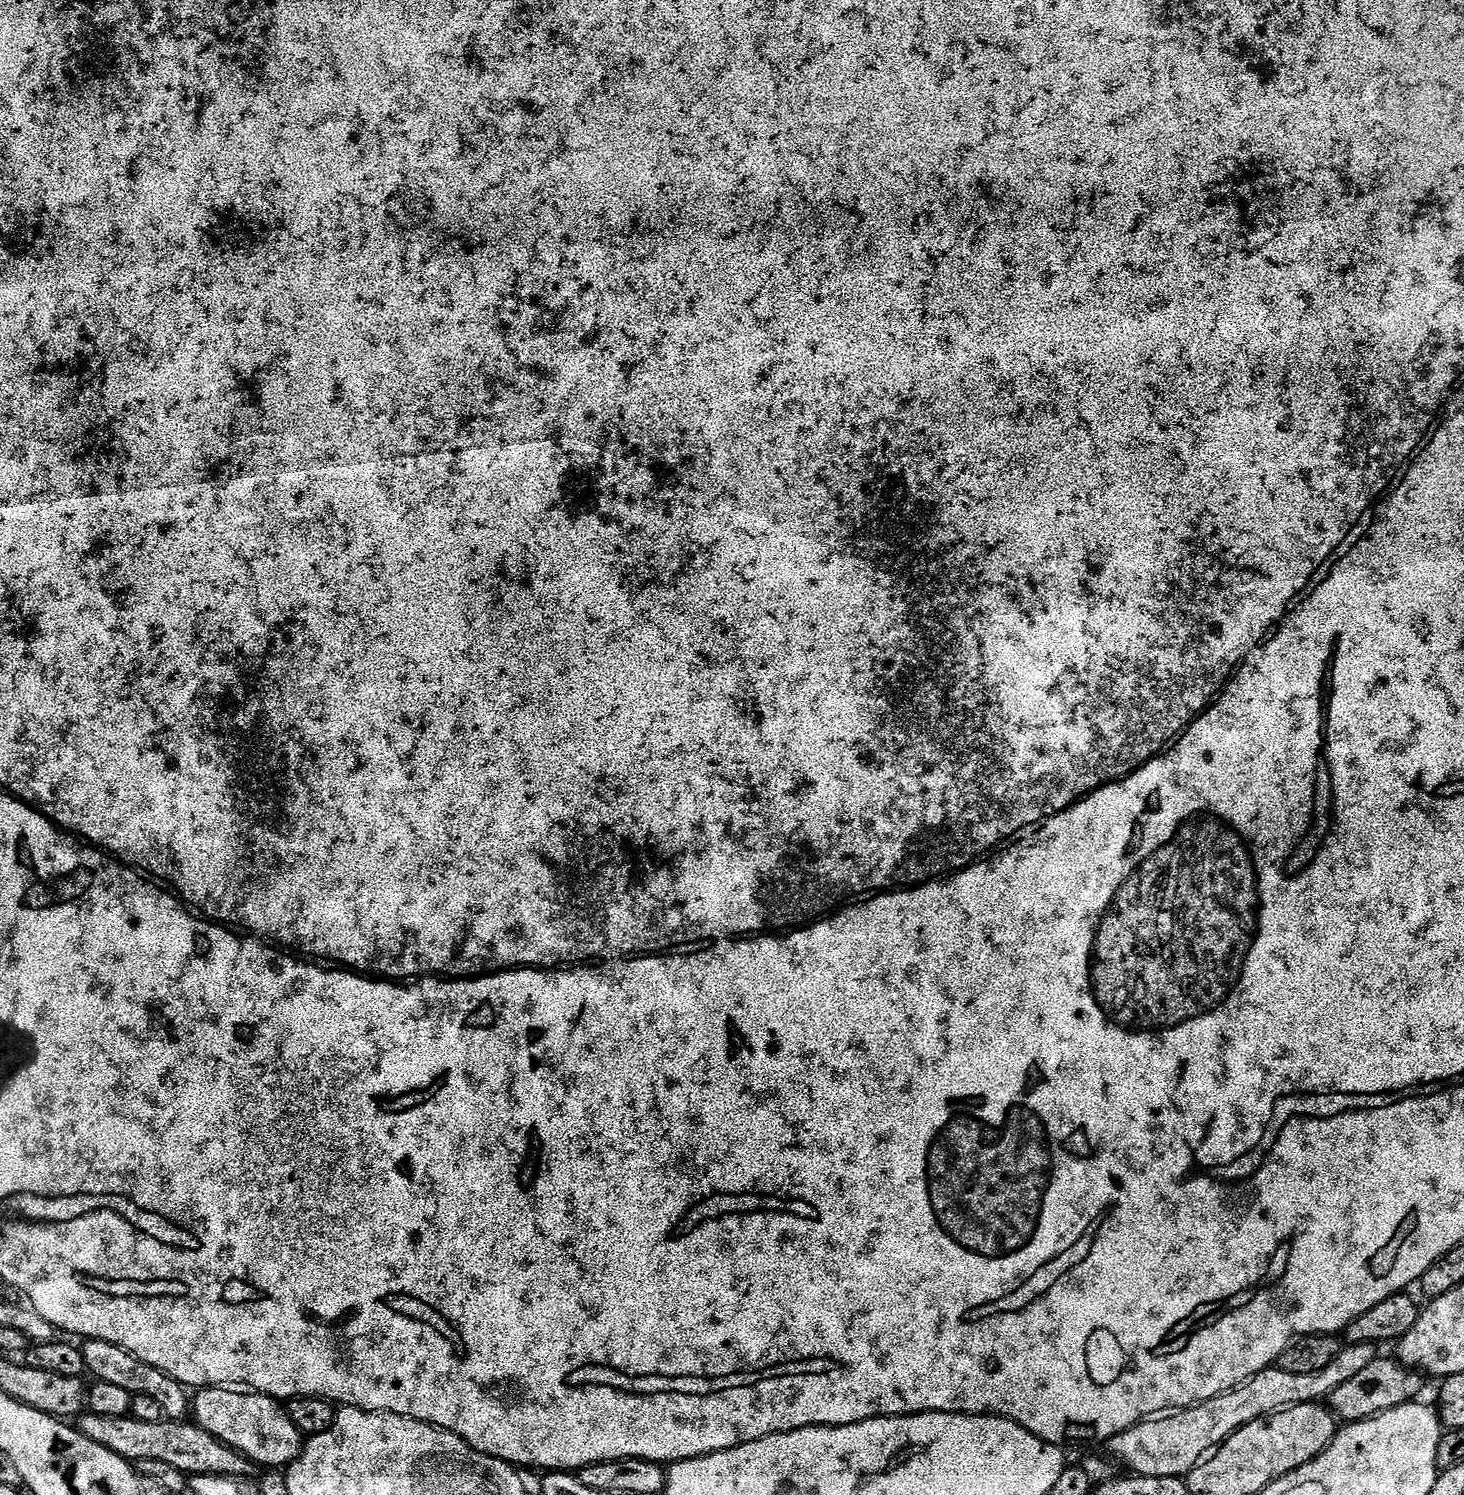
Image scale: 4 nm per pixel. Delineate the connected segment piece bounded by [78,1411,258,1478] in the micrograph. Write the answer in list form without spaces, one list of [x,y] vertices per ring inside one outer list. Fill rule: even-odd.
[[[85,1411],[78,1420],[78,1431],[90,1442],[114,1450],[122,1459],[129,1462],[149,1460],[150,1462],[167,1462],[174,1470],[194,1476],[238,1476],[255,1477],[258,1465],[246,1458],[238,1450],[223,1444],[214,1434],[187,1419],[163,1419],[158,1422],[138,1422],[131,1414],[118,1418],[106,1418],[102,1414]],[[189,1423],[189,1424],[188,1424]]]

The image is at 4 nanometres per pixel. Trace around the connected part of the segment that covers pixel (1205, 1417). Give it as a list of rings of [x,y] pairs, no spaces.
[[[1345,1343],[1338,1358],[1334,1358],[1326,1370],[1318,1370],[1318,1374],[1286,1374],[1286,1370],[1278,1366],[1270,1367],[1232,1392],[1223,1392],[1221,1396],[1195,1404],[1192,1408],[1172,1410],[1155,1418],[1141,1420],[1130,1426],[1130,1430],[1122,1430],[1122,1434],[1111,1436],[1106,1442],[1107,1455],[1117,1465],[1125,1464],[1129,1473],[1138,1476],[1187,1477],[1200,1465],[1201,1460],[1229,1440],[1242,1426],[1299,1404],[1311,1404],[1331,1397],[1342,1382],[1366,1370],[1366,1366],[1377,1358],[1378,1348],[1375,1344]]]

